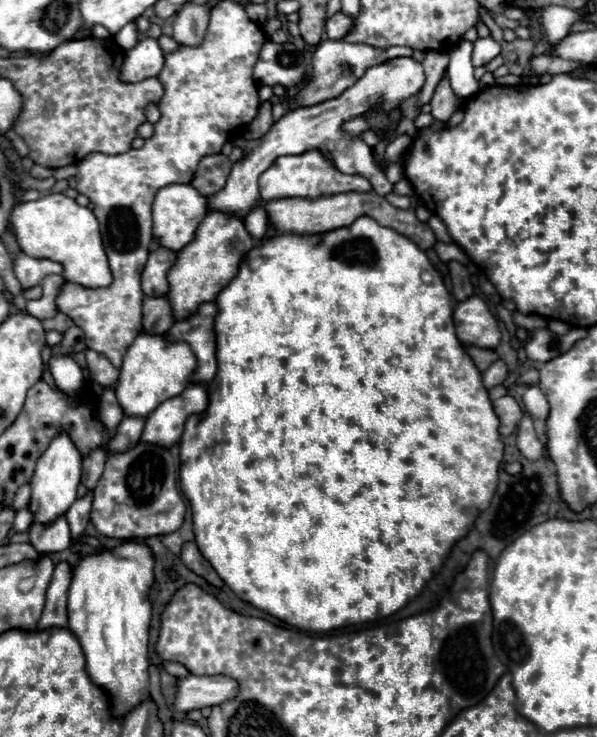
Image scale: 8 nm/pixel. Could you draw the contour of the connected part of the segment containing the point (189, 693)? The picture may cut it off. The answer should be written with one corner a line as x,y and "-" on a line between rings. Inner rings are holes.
188,675
178,681
176,691
176,709
178,711
192,711
202,707
214,707
224,701
236,697
236,681
226,675
212,675
212,677
196,677

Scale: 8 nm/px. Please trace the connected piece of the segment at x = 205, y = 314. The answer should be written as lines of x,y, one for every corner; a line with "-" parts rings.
216,301
202,303
196,313
188,315
186,319
176,321
172,329
166,333
170,339
180,339
190,343
198,367
192,375
192,381
210,383
216,375
216,333
214,333
214,321
218,315

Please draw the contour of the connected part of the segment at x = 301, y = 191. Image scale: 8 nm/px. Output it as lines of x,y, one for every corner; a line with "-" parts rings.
306,151
302,155
286,155
278,157
268,171
260,175
260,197
262,201
272,201
280,197
328,197
348,191
370,193
372,183
362,175
344,175
340,173
328,159
322,157
320,151

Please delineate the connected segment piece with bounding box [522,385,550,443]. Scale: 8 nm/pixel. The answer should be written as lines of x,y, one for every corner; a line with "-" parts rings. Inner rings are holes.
528,387
526,393
522,395
522,401
524,401
524,407
526,407
526,413
532,417
534,421
534,427
536,427
536,433
540,437
540,441
544,443
546,441
546,435
544,435
544,427
546,427
546,417
548,417
548,399
544,397
544,393
540,391
540,387

